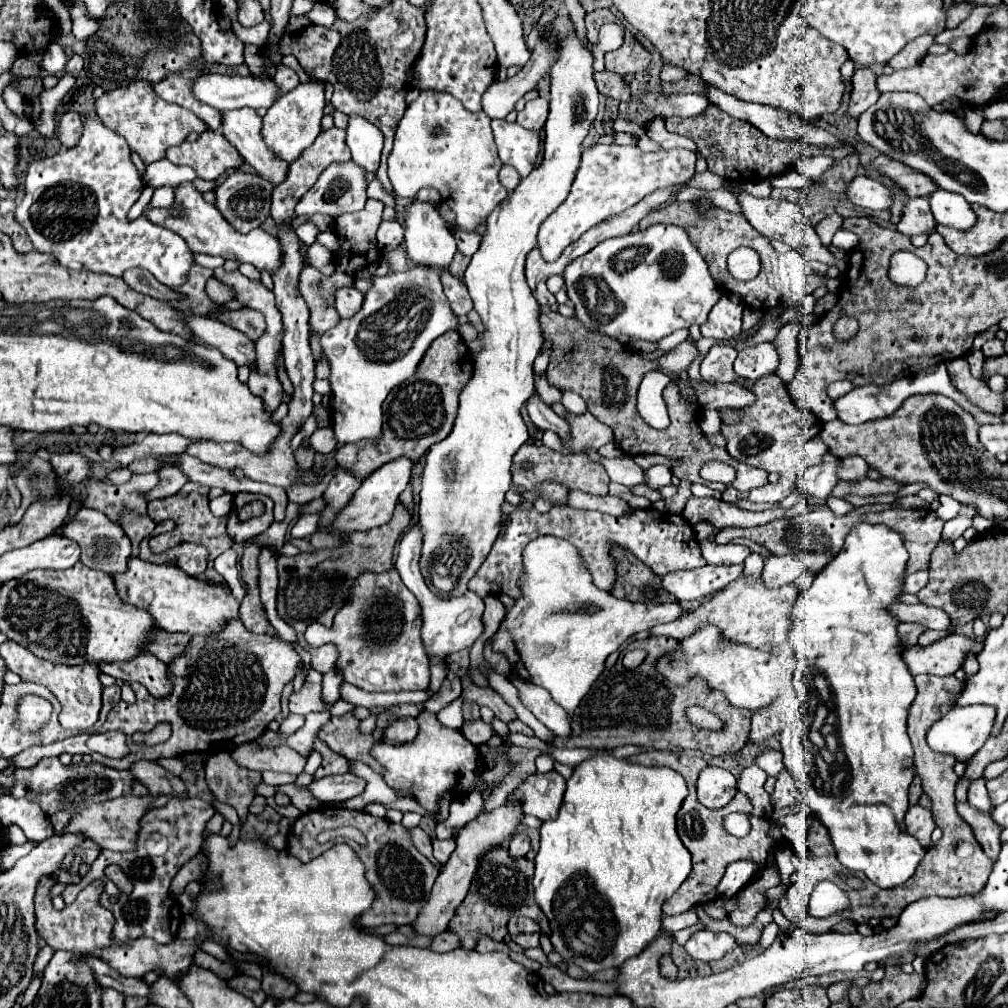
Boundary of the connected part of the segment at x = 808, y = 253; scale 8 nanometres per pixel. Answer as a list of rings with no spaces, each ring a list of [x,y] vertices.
[[[749,193],[745,195],[739,195],[739,203],[743,207],[743,213],[745,213],[745,219],[761,233],[765,235],[767,239],[779,239],[783,243],[787,243],[789,247],[797,249],[805,259],[817,259],[817,261],[823,261],[825,265],[837,265],[841,271],[847,267],[847,259],[835,259],[827,247],[819,241],[819,235],[815,233],[811,221],[805,217],[805,213],[801,211],[801,207],[797,203],[789,203],[789,201],[777,201],[773,197],[769,199],[757,199]]]

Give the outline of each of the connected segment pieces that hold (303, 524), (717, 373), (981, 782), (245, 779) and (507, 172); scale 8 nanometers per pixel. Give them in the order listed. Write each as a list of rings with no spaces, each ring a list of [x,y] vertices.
[[[301,515],[297,523],[291,527],[291,537],[309,537],[317,531],[317,515]]]
[[[713,345],[705,359],[701,361],[701,375],[707,383],[731,383],[738,382],[747,387],[754,381],[735,375],[733,362],[737,357],[735,348],[727,345]]]
[[[979,777],[975,779],[971,785],[969,785],[969,791],[967,791],[967,803],[983,813],[991,813],[993,811],[993,803],[991,803],[991,797],[987,793],[987,787],[985,787],[987,779],[985,777]]]
[[[207,759],[207,775],[205,781],[213,795],[221,801],[231,805],[241,821],[245,821],[249,813],[249,805],[255,799],[255,789],[263,781],[261,773],[251,773],[239,765],[211,765]]]
[[[503,165],[503,167],[501,167],[501,173],[499,173],[499,179],[503,181],[503,185],[505,185],[509,191],[513,191],[513,189],[519,185],[521,175],[519,175],[519,173],[517,173],[513,167]]]

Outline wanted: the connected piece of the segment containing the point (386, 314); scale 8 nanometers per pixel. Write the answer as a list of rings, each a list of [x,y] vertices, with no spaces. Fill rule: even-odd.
[[[413,265],[407,273],[387,273],[385,277],[373,277],[373,287],[365,293],[365,303],[361,311],[351,319],[341,319],[341,323],[321,337],[321,345],[325,355],[331,361],[331,419],[333,431],[339,445],[369,441],[377,445],[381,439],[381,425],[383,425],[383,411],[381,405],[389,391],[407,381],[415,375],[423,355],[427,353],[429,345],[445,331],[457,327],[457,317],[449,309],[449,301],[443,293],[441,281],[437,271],[425,271],[425,267]]]

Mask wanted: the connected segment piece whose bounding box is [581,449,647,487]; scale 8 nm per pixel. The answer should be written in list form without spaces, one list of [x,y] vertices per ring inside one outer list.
[[[583,449],[581,451],[583,455],[587,455],[589,459],[601,463],[605,467],[605,471],[609,473],[611,481],[615,483],[621,483],[625,487],[633,487],[633,485],[639,485],[639,483],[645,483],[645,469],[641,469],[633,457],[629,455],[621,455],[621,457],[613,457],[613,459],[607,459],[603,455],[599,455],[597,449]]]

